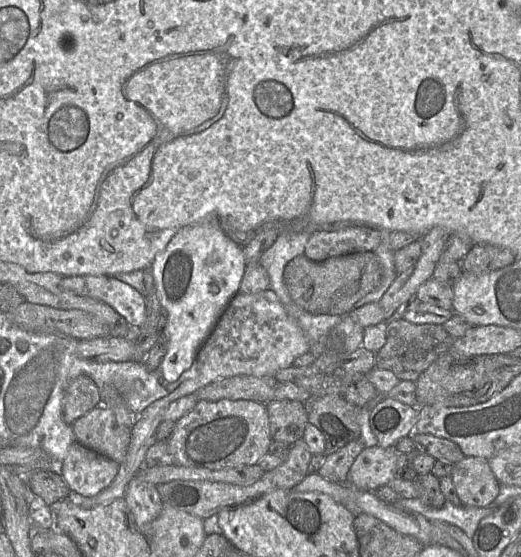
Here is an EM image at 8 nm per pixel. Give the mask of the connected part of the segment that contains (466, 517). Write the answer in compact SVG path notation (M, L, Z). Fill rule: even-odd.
M401 498L399 501L404 501L414 512L422 514L428 520L441 520L457 526L470 538L473 537L481 519L496 509L493 505L488 507L455 506L448 501L445 501L441 508L433 508L419 498Z

